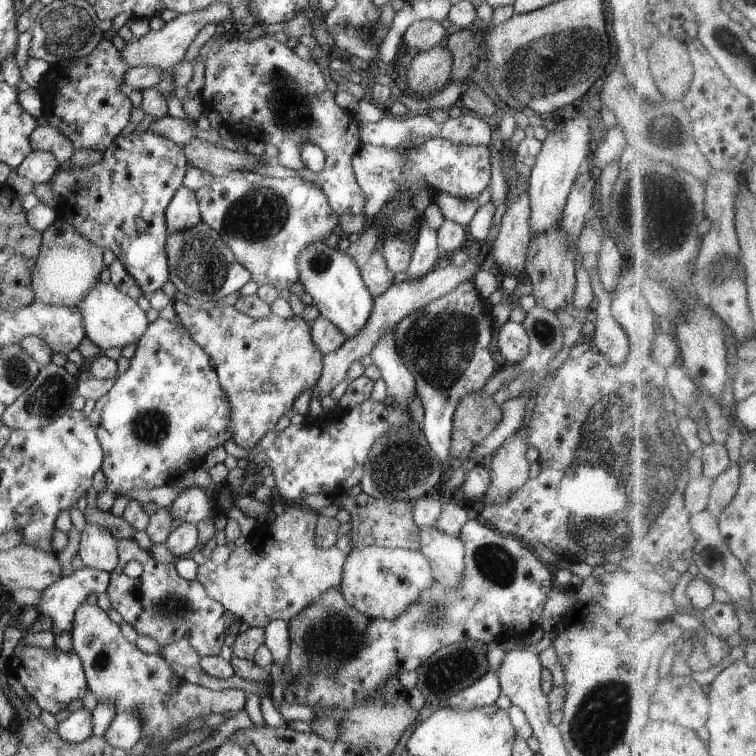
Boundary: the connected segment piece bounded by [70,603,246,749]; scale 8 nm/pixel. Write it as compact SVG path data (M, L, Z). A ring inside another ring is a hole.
M84 603L76 610L70 636L72 650L83 664L87 690L96 695L98 703L110 702L116 714L138 714L142 720L140 739L146 741L146 749L160 746L166 740L175 741L178 730L198 716L229 711L235 715L244 708L246 694L242 690L213 691L183 681L164 658L138 650L136 644L124 638L120 625L110 620L98 605Z

